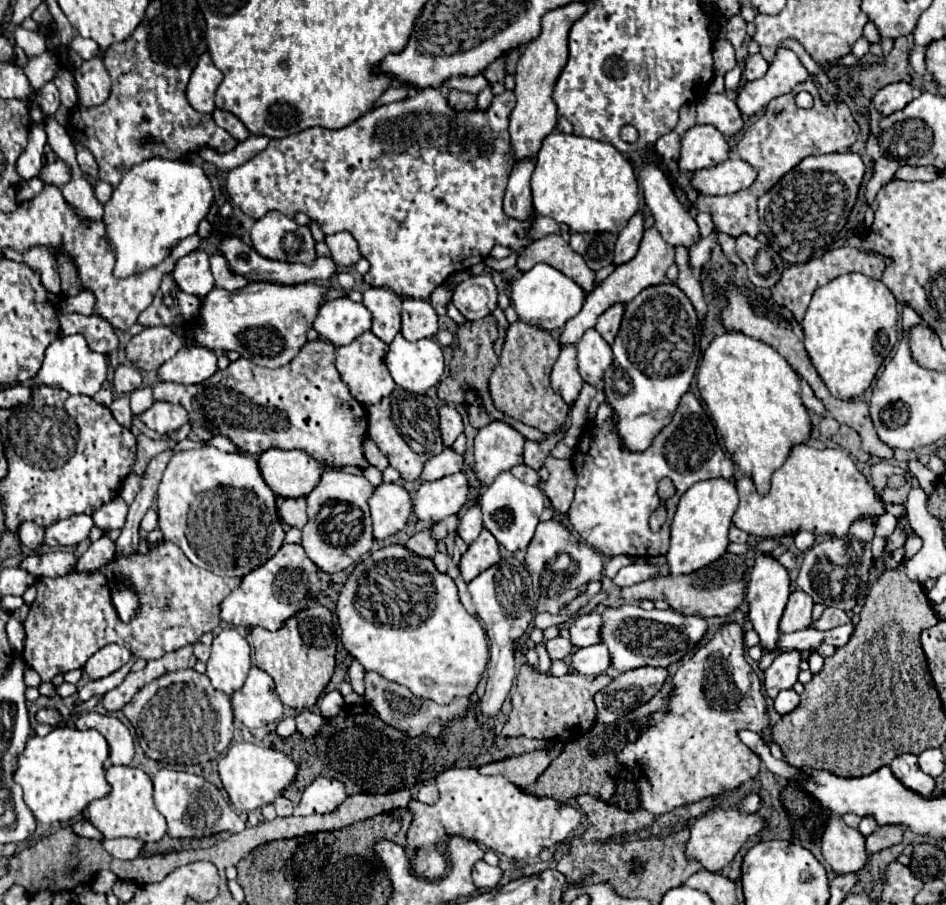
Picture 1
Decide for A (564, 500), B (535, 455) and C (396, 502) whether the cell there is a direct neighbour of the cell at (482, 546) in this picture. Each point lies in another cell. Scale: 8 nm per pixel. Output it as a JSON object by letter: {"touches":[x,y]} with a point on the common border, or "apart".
{"A":"apart","B":"apart","C":"apart"}

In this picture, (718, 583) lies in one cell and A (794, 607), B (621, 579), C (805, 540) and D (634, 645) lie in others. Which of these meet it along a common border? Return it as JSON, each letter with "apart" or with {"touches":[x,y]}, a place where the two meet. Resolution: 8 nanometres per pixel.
{"A":"apart","B":{"touches":[646,579]},"C":"apart","D":{"touches":[687,614]}}

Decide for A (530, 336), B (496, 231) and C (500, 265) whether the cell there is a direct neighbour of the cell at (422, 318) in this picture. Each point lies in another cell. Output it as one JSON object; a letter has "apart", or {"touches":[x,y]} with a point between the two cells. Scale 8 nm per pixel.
{"A":"apart","B":{"touches":[416,298]},"C":"apart"}

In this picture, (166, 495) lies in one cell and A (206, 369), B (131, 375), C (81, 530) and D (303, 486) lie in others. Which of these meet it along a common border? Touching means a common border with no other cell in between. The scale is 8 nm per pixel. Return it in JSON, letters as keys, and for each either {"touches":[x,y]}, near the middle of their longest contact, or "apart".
{"A":"apart","B":"apart","C":"apart","D":{"touches":[264,478]}}

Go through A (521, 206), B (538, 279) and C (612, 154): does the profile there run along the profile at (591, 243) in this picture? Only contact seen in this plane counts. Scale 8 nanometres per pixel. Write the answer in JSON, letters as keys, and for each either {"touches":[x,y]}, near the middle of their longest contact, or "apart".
{"A":"apart","B":"apart","C":{"touches":[595,231]}}

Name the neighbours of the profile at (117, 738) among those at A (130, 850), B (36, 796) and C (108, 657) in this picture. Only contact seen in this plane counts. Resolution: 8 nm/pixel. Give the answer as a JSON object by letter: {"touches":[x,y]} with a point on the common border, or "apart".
{"A":"apart","B":{"touches":[104,738]},"C":"apart"}

